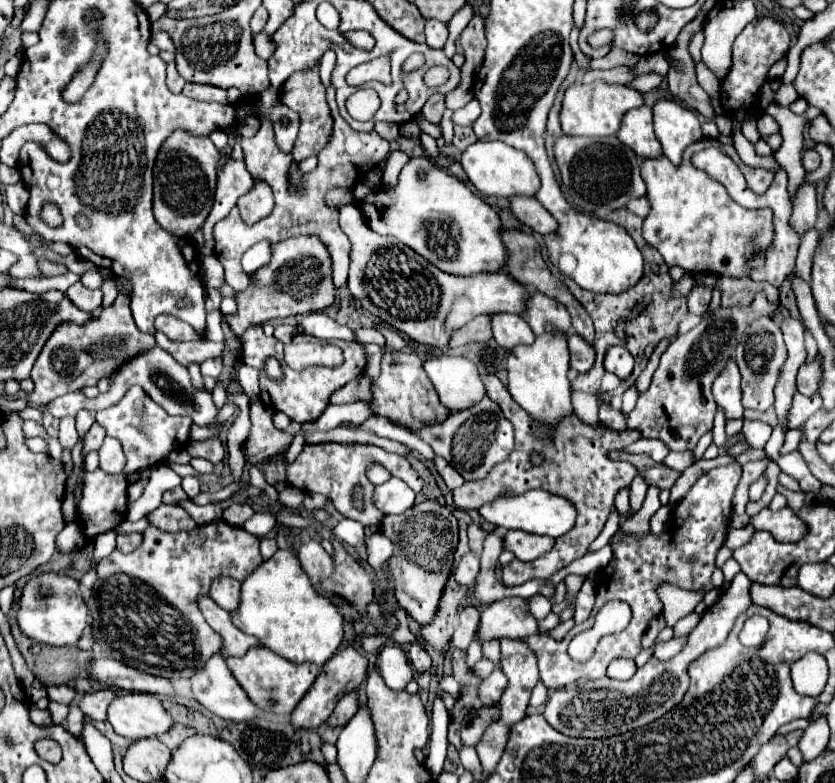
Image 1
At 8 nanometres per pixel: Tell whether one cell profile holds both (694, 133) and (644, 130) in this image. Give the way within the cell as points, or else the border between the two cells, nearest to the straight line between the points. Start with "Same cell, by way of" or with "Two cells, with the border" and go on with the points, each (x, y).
Two cells, with the border (652, 108), (655, 134), (656, 137), (660, 140), (663, 149), (663, 156)

